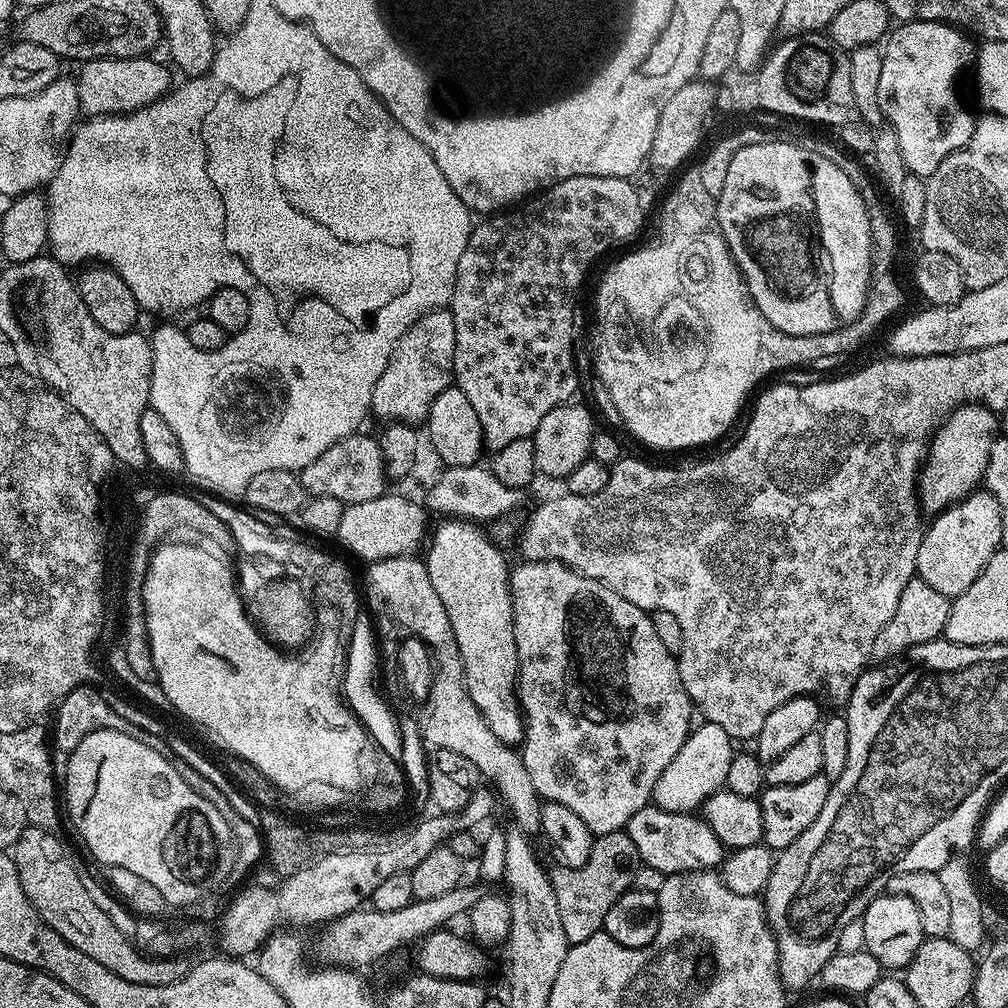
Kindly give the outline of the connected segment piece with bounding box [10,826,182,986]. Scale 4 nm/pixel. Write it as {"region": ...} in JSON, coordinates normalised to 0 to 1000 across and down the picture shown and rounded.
{"region":[[[25,819],[12,837],[10,848],[18,863],[18,875],[22,875],[22,883],[26,883],[26,891],[30,891],[34,903],[38,903],[43,913],[62,927],[69,938],[81,942],[81,946],[93,950],[93,954],[105,958],[105,962],[113,962],[113,966],[117,966],[117,970],[125,970],[125,974],[133,974],[137,978],[169,978],[169,974],[177,974],[181,959],[175,950],[152,950],[135,940],[128,926],[123,926],[91,890],[74,859],[63,850],[63,841],[56,827]]]}

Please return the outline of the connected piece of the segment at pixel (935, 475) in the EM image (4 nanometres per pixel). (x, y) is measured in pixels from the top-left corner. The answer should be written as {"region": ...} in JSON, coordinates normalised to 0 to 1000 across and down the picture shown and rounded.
{"region":[[[961,399],[946,406],[925,430],[921,451],[911,476],[913,502],[918,509],[936,508],[949,496],[956,495],[977,475],[979,456],[990,434],[988,425],[990,426],[990,413],[985,406]]]}

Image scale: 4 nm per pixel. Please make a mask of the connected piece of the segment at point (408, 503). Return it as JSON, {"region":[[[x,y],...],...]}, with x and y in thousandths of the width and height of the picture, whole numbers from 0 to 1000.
{"region":[[[388,490],[367,494],[363,498],[351,498],[342,503],[339,519],[335,521],[332,535],[336,539],[341,539],[355,555],[361,556],[360,558],[372,558],[416,549],[417,539],[419,544],[423,529],[426,527],[427,512],[416,499],[414,500],[401,492],[388,492]]]}

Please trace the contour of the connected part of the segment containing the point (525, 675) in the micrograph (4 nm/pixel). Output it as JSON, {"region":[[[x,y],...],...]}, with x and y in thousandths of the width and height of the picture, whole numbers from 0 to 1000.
{"region":[[[525,556],[507,564],[504,581],[508,590],[508,608],[510,609],[510,633],[514,641],[514,689],[516,705],[520,712],[520,737],[518,749],[522,764],[526,767],[526,776],[530,776],[530,784],[540,796],[558,796],[558,800],[569,804],[581,819],[585,819],[588,830],[605,827],[622,822],[625,812],[633,808],[633,804],[647,798],[647,785],[657,772],[657,764],[669,756],[669,748],[677,744],[677,736],[681,736],[685,723],[688,721],[688,699],[677,681],[675,661],[670,650],[657,641],[656,634],[649,627],[647,613],[638,603],[629,601],[629,597],[621,597],[601,579],[589,573],[581,573],[577,568],[570,567],[555,560],[553,556]]]}

